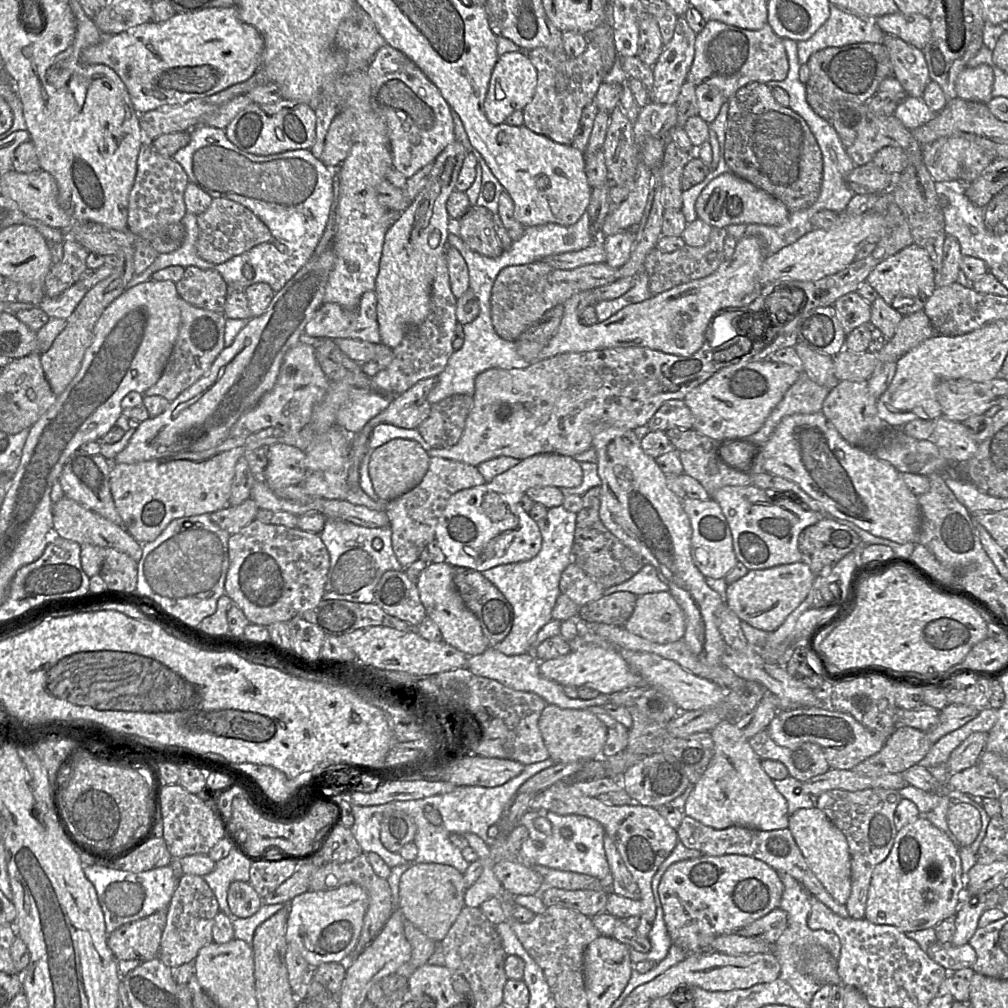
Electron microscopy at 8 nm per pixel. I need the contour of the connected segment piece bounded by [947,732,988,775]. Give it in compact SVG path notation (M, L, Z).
M974 732L952 751L947 761L949 775L976 765L985 750L988 732Z

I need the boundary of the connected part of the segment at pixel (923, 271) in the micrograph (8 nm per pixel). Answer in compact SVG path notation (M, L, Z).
M912 244L876 265L866 279L884 301L903 316L922 311L936 289L935 269L922 247Z

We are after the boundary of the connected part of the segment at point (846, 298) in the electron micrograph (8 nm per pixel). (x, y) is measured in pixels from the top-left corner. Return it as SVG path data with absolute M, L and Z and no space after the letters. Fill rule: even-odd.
M857 292L845 294L835 301L833 306L846 334L860 325L869 324L871 304L864 300Z

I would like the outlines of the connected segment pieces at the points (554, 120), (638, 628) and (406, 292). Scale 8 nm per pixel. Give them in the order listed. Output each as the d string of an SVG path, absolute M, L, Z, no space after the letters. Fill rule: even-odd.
M588 40L585 51L576 58L568 57L564 51L553 52L543 47L529 51L528 58L537 71L537 85L531 102L522 110L523 125L556 143L572 145L583 109L594 101L598 88L603 82L599 48ZM557 74L567 77L568 87L564 91L558 91L555 87Z
M669 591L647 593L637 597L634 610L623 627L651 642L666 644L683 638L685 615Z
M459 141L449 144L434 160L425 187L385 235L374 292L381 343L391 349L401 343L408 328L422 323L429 315L437 261L445 254L448 245L450 216L447 201L456 190L457 178L467 154L468 150Z

